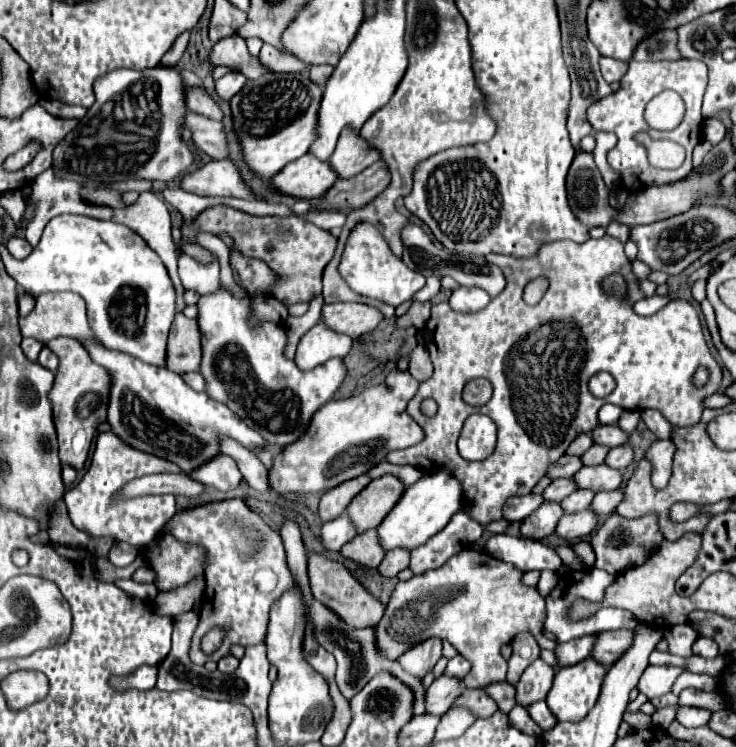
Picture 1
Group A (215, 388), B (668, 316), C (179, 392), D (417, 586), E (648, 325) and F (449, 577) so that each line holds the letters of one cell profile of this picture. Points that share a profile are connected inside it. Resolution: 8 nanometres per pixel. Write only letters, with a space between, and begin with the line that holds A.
A
B E
C
D F

